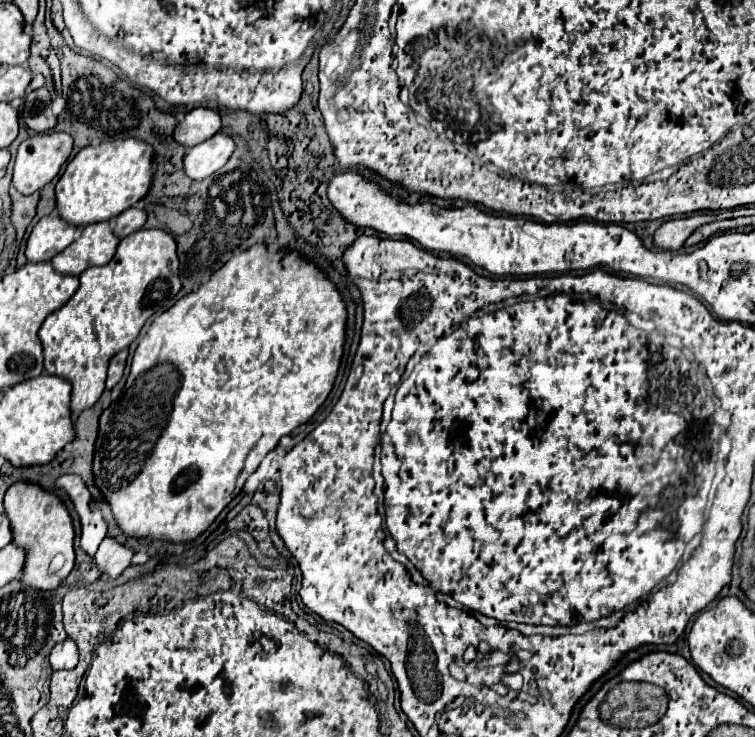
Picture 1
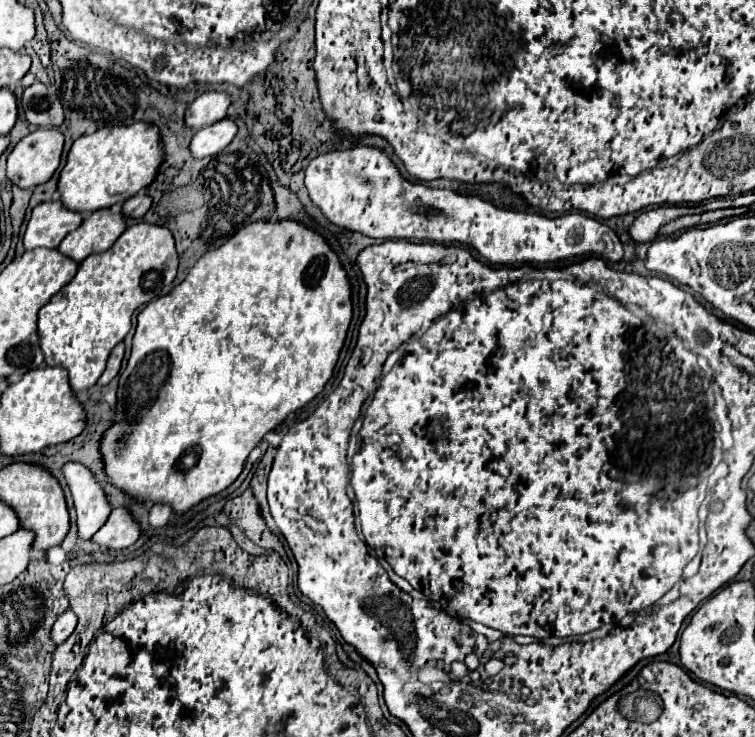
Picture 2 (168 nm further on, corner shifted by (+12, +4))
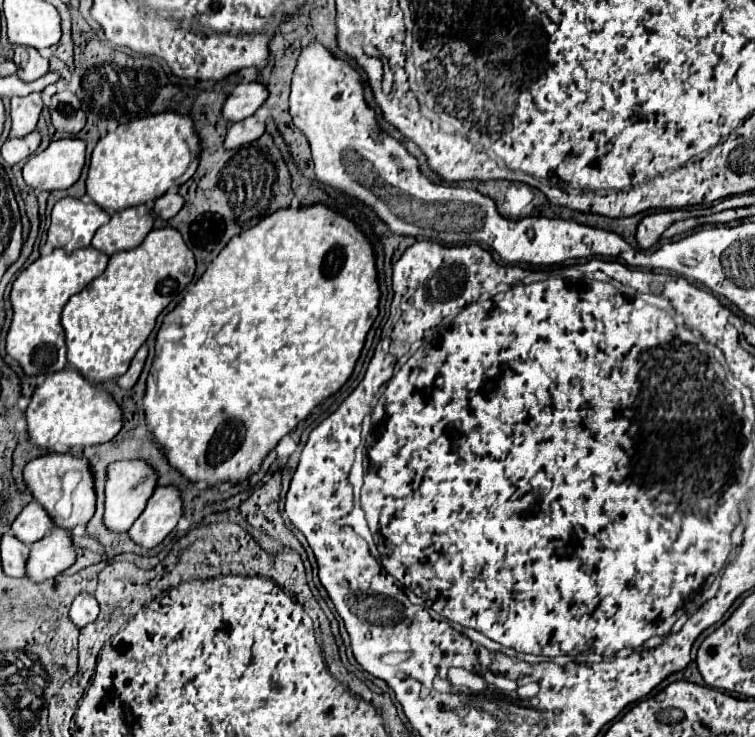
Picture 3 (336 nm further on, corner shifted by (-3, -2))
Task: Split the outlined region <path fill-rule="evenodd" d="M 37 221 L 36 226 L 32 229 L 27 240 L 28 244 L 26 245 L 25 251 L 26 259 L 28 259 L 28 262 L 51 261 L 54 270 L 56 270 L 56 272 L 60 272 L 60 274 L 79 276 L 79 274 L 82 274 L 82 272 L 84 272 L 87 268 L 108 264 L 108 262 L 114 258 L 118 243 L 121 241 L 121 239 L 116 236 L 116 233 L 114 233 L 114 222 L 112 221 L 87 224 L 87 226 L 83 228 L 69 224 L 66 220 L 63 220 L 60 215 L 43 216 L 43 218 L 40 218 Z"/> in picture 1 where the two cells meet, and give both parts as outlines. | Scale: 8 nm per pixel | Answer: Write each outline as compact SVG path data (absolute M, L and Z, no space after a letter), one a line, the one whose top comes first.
M47 215L37 220L26 245L28 262L48 262L81 236L81 227L73 226L61 216Z
M114 222L87 224L81 236L52 259L52 267L60 274L79 276L87 268L108 264L120 241L114 233Z

